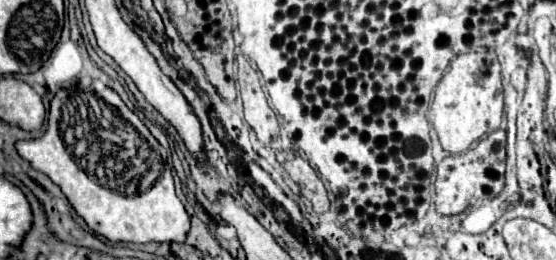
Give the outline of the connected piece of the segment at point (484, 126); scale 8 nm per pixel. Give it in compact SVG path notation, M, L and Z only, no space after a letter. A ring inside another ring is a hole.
M487 48L481 52L457 54L445 68L445 76L437 82L433 92L433 104L429 108L429 120L439 136L445 152L459 154L467 150L483 134L501 126L503 118L503 86L497 54Z

